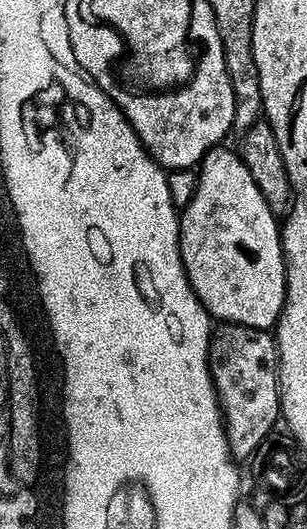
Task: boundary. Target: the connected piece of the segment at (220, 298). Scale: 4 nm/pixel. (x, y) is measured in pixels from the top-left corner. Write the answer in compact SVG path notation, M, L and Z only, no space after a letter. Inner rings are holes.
M217 147L205 156L198 192L183 211L186 263L194 276L195 293L200 301L208 302L213 319L241 318L246 326L268 320L276 326L287 292L282 226L245 161L226 149Z

